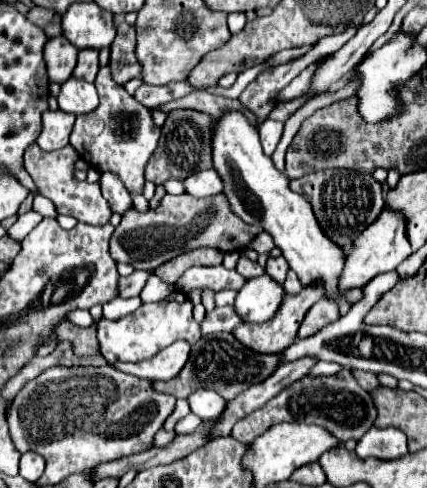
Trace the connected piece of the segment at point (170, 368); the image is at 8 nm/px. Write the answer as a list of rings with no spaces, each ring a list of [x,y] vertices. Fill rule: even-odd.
[[[175,341],[173,345],[165,347],[161,353],[157,353],[151,359],[145,359],[139,363],[113,363],[113,367],[141,379],[169,381],[183,369],[185,361],[189,359],[189,351],[191,351],[191,345],[187,341]]]

